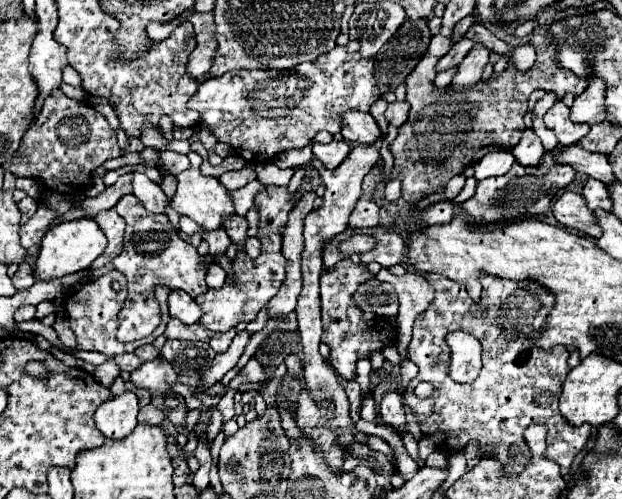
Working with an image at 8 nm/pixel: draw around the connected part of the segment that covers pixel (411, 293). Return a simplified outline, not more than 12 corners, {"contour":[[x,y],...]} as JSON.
{"contour":[[389,269],[375,275],[395,287],[399,297],[397,351],[407,363],[413,323],[433,301],[433,287],[423,275],[403,277]]}

